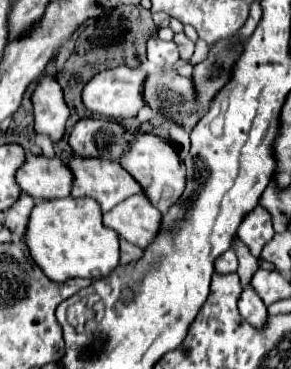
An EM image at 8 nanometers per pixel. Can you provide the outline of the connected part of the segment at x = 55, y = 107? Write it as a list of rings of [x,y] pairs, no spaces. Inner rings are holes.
[[[44,76],[40,80],[32,94],[32,104],[36,116],[36,132],[50,136],[52,142],[60,142],[70,110],[62,98],[60,84],[52,76]]]

